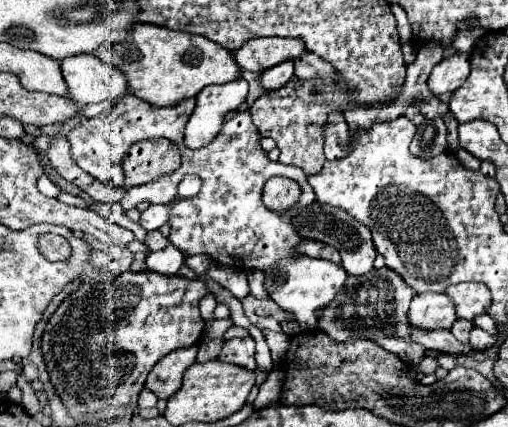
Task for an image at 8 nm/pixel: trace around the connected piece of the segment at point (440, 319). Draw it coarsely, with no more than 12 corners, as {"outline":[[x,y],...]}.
{"outline":[[419,294],[411,326],[451,330],[455,306],[447,294]]}

